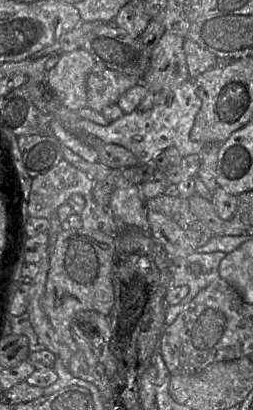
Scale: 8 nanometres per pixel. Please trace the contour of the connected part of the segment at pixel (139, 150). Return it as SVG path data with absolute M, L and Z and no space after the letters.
M190 79L181 84L173 93L173 98L165 104L154 106L147 111L136 109L124 113L106 126L87 119L80 119L80 125L85 133L94 135L105 143L125 147L136 156L138 164L143 165L171 146L177 148L182 157L201 152L205 143L190 139L190 132L200 107L201 99L197 94L196 84L193 79Z

